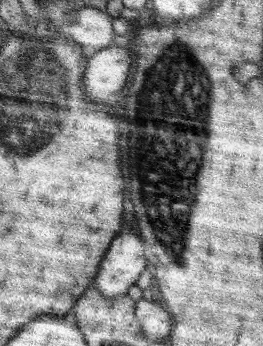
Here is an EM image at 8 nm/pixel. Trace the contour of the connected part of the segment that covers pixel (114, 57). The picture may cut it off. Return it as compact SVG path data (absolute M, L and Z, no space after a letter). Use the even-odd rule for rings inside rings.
M110 46L97 51L90 58L85 60L85 70L83 75L83 90L87 97L96 103L108 103L110 95L120 91L128 82L128 73L134 65L132 48L129 46Z

